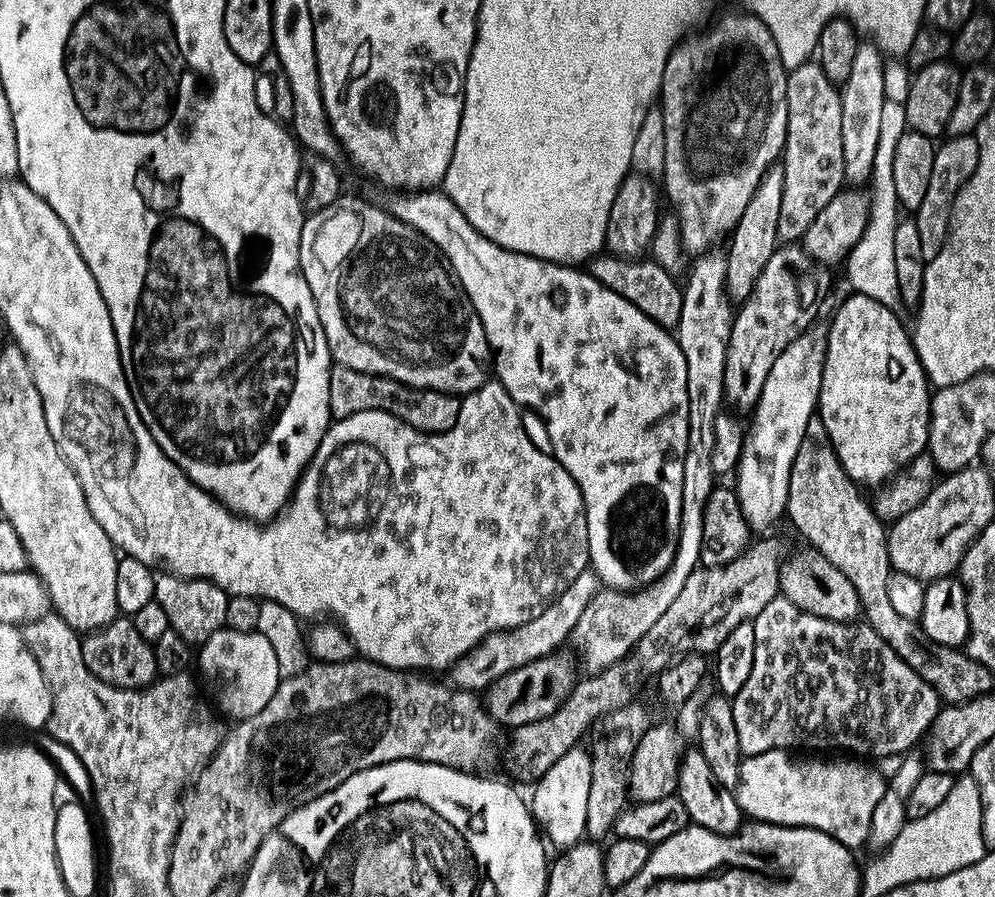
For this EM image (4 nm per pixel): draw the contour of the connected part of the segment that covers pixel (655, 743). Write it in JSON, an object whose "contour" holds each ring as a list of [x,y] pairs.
{"contour":[[[701,686],[697,692],[690,694],[686,702],[679,705],[676,716],[676,728],[672,724],[653,723],[642,734],[642,742],[638,742],[638,750],[634,750],[634,758],[630,762],[628,790],[635,803],[652,803],[656,799],[666,798],[676,792],[678,786],[678,770],[680,761],[684,759],[686,745],[684,740],[695,741],[698,726],[702,722],[704,703],[710,695],[707,687]]]}

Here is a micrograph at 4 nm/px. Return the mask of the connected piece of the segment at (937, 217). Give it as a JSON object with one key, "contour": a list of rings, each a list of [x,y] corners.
{"contour":[[[975,135],[953,136],[945,139],[936,149],[934,170],[930,173],[930,183],[922,206],[914,209],[914,219],[918,226],[918,238],[922,238],[922,258],[925,262],[933,260],[948,236],[948,224],[952,220],[952,203],[959,194],[960,187],[968,181],[970,174],[978,166],[978,142]]]}

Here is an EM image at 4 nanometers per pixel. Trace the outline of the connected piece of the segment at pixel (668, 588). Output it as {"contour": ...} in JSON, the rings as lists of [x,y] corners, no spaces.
{"contour":[[[713,250],[691,263],[692,269],[691,266],[687,269],[688,281],[682,284],[681,317],[674,329],[678,346],[686,358],[686,394],[690,398],[690,430],[686,442],[686,462],[682,462],[682,518],[676,556],[670,567],[647,588],[619,592],[616,588],[601,587],[594,598],[590,598],[590,606],[586,606],[582,618],[578,618],[578,626],[574,626],[570,637],[571,647],[576,647],[575,655],[579,663],[584,663],[585,673],[601,672],[624,659],[642,638],[642,634],[646,634],[646,630],[650,630],[650,626],[662,618],[670,602],[678,598],[686,578],[690,578],[694,569],[701,567],[704,503],[718,484],[718,473],[712,465],[714,418],[721,416],[726,404],[726,350],[734,319],[734,308],[724,289],[727,261],[728,257],[723,251]]]}

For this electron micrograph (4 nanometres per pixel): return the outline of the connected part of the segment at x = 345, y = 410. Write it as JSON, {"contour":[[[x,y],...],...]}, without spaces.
{"contour":[[[333,363],[330,370],[330,414],[333,420],[350,418],[350,414],[362,414],[362,410],[382,410],[406,422],[406,426],[433,436],[456,425],[460,413],[460,401],[461,397],[453,396],[450,392],[415,388],[389,376],[350,370],[350,366]]]}

